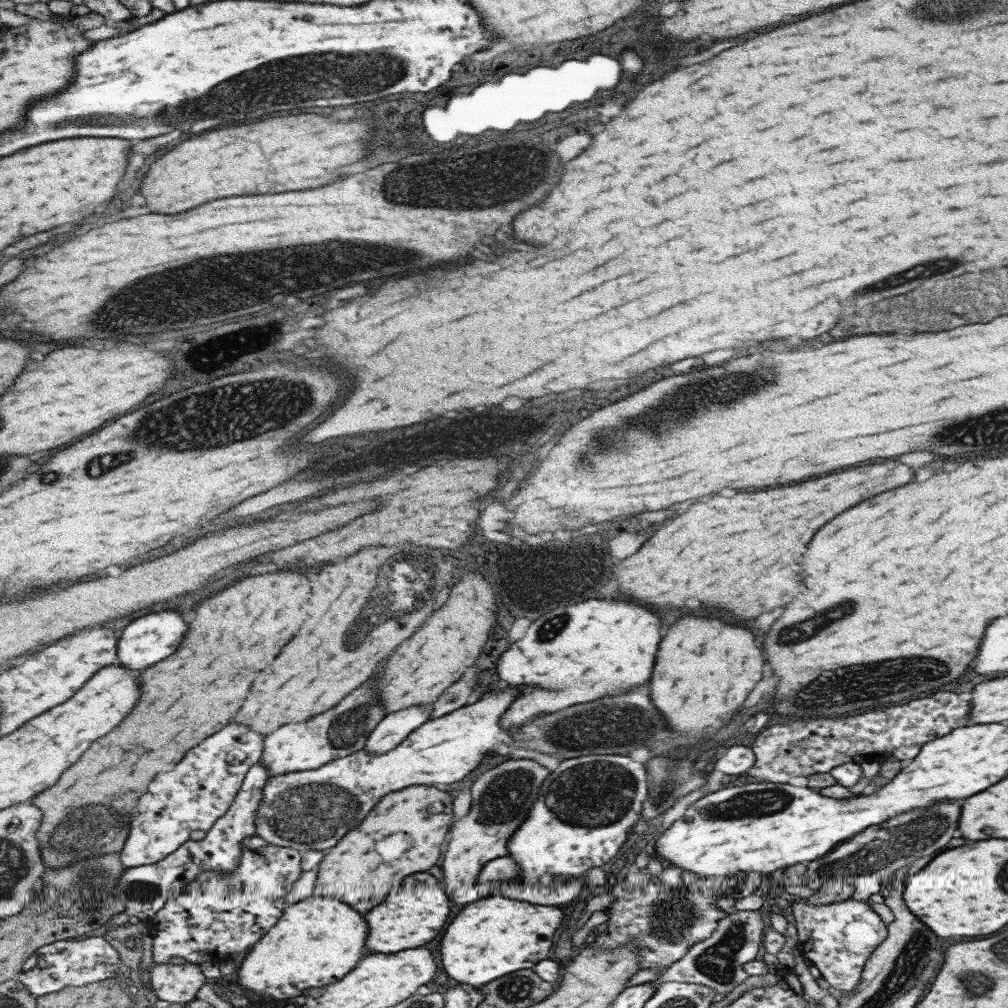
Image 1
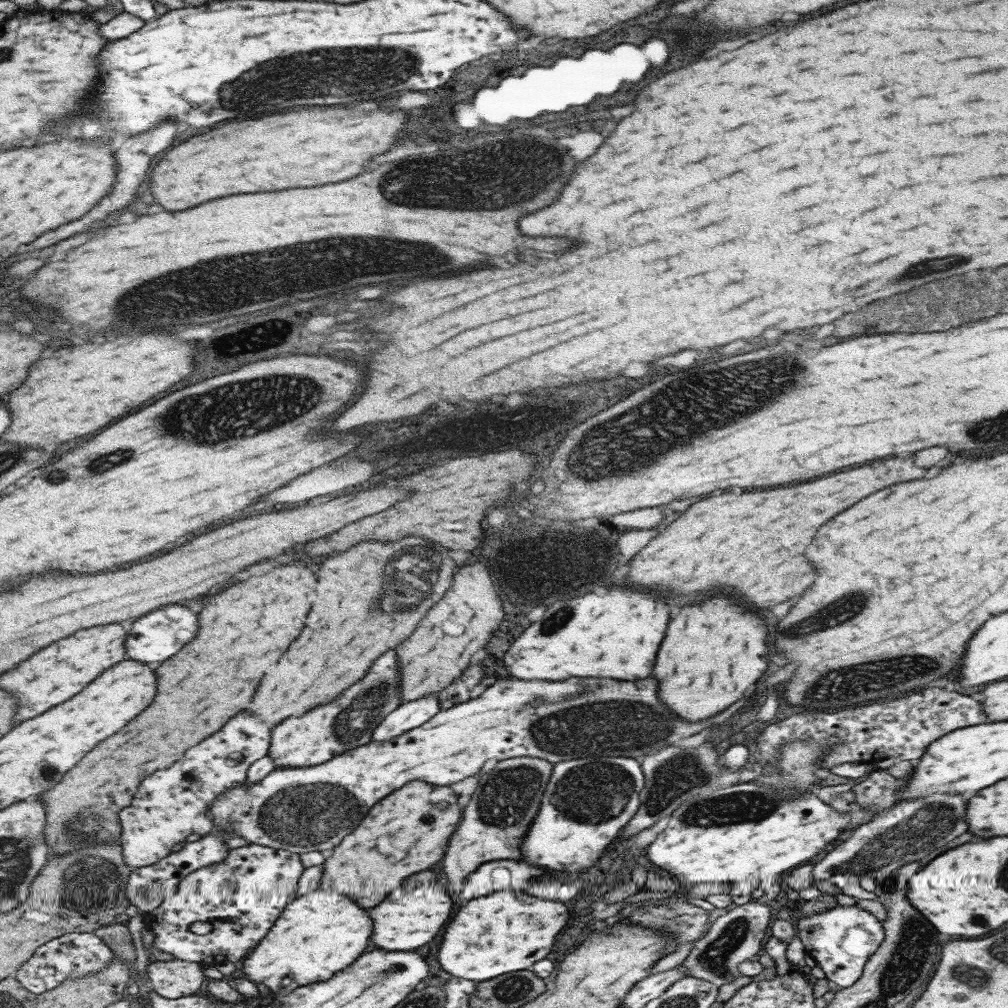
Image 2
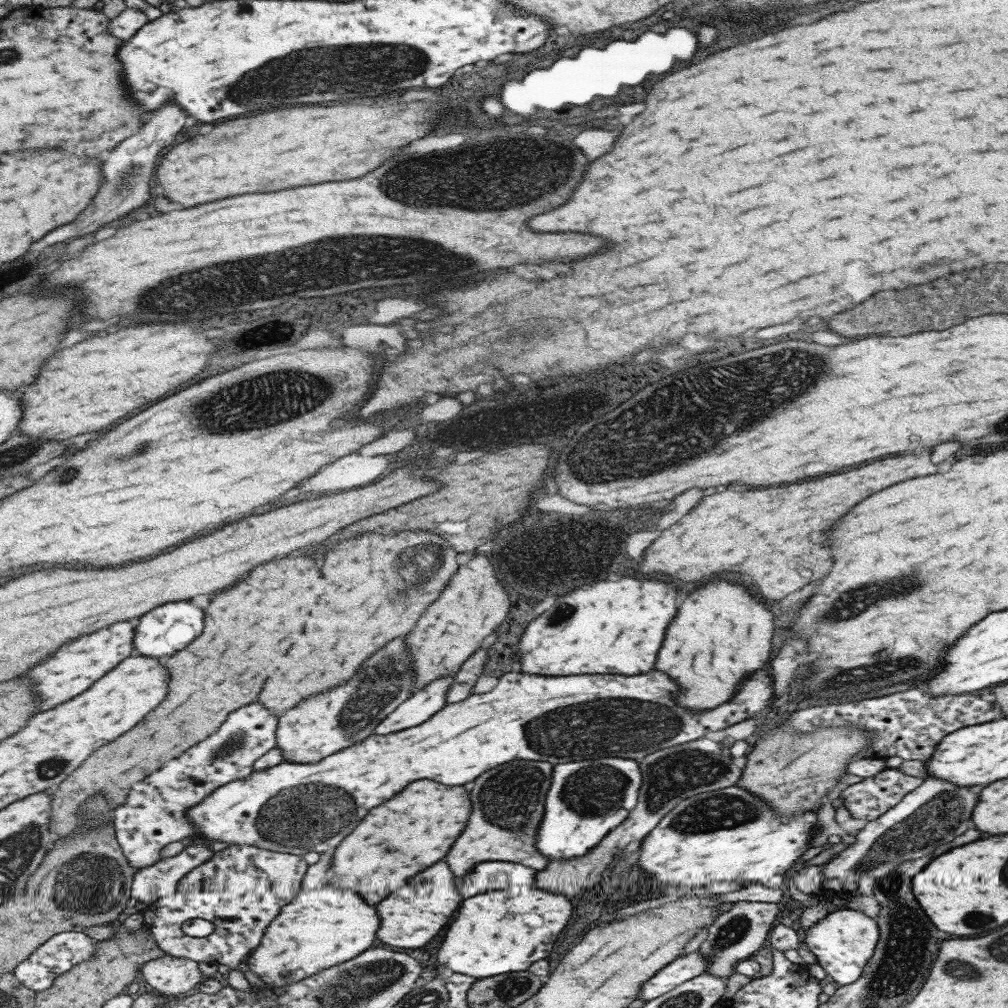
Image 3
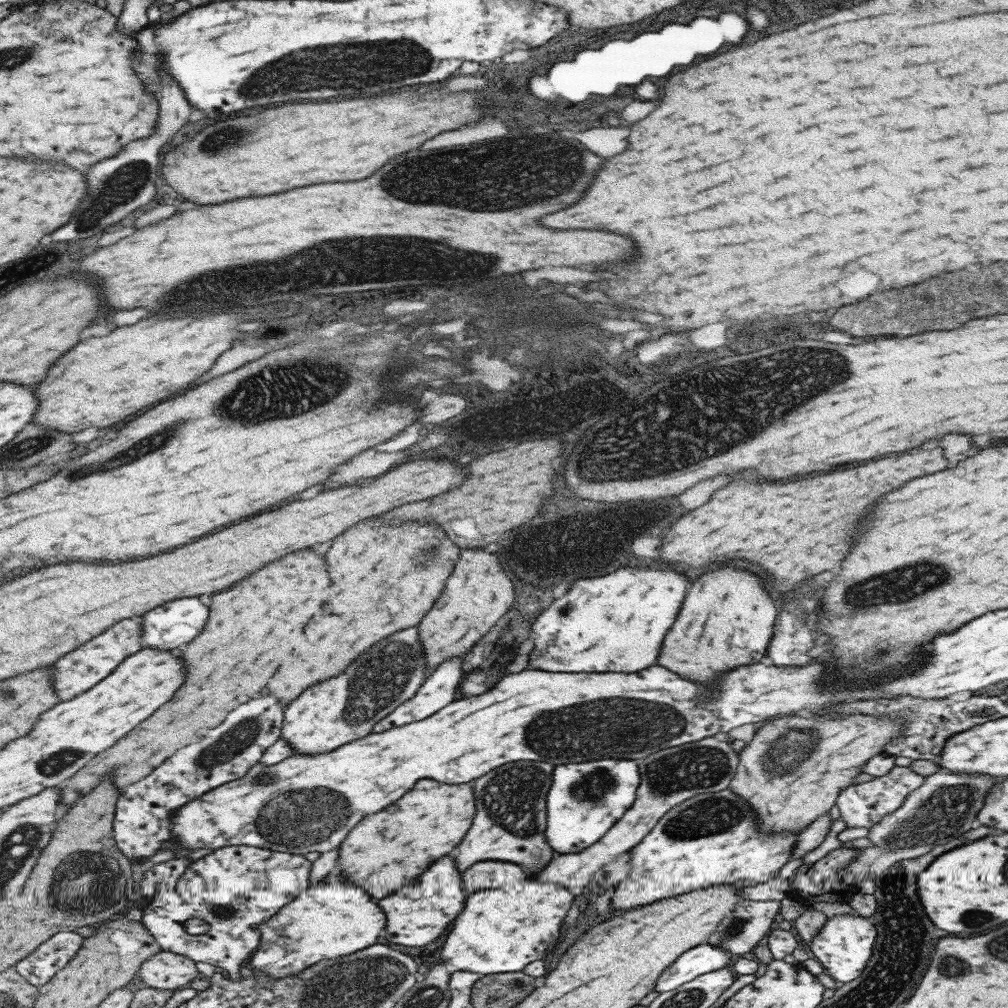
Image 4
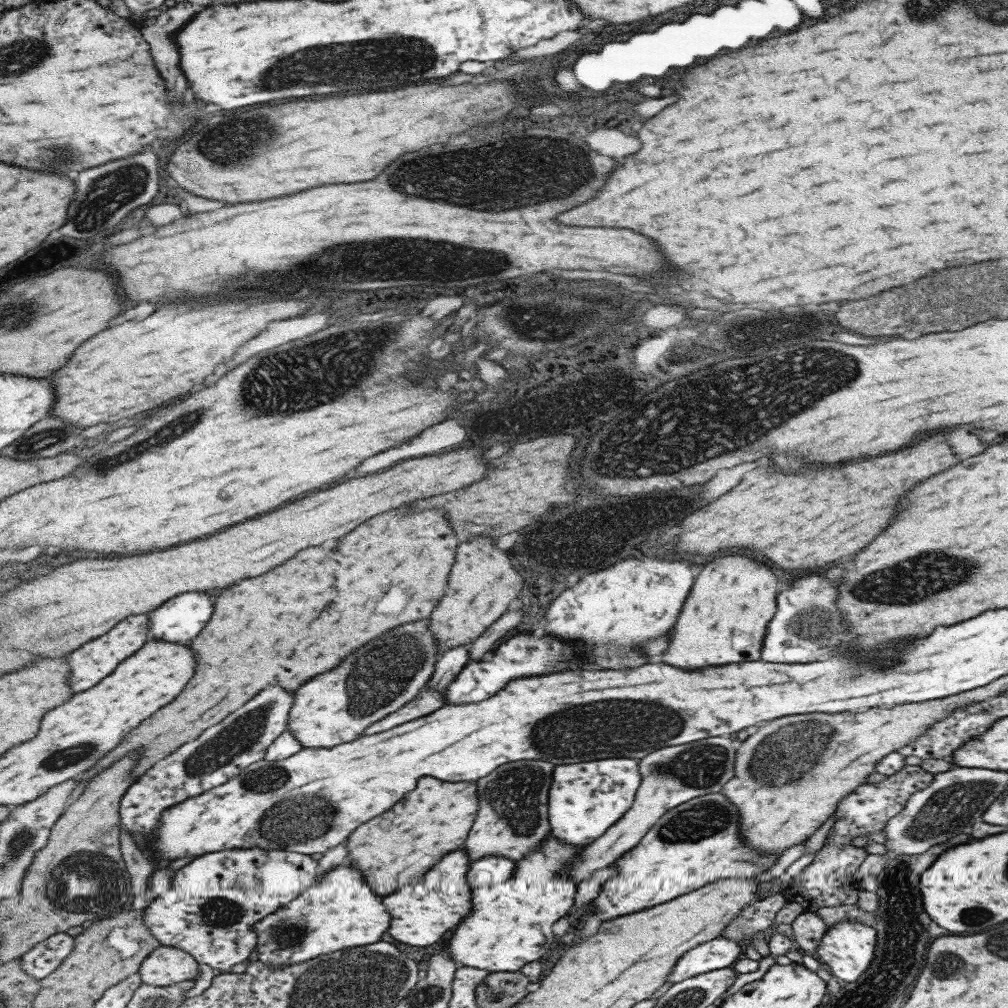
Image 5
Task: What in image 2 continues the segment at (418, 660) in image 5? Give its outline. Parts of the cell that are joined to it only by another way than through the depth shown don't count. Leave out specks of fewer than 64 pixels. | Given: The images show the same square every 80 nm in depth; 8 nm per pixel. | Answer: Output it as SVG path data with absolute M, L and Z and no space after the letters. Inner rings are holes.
M394 648L386 650L379 658L373 660L365 676L355 682L353 686L348 686L342 690L337 698L333 698L327 704L311 707L303 711L296 717L285 718L279 722L270 732L270 747L267 755L272 758L274 768L277 767L302 767L315 766L327 762L330 758L344 753L346 750L354 749L370 741L373 729L380 723L380 719L387 716L389 712L395 710L399 705L400 688L400 670L398 667L398 658Z

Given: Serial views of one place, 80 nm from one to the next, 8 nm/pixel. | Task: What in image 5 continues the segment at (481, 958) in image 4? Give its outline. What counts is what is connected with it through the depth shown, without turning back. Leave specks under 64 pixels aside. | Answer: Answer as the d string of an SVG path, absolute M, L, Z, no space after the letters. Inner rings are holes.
M551 834L529 856L520 858L514 866L512 877L498 885L476 886L471 890L471 914L459 922L449 940L449 956L457 966L468 966L492 972L517 972L523 965L537 961L545 954L553 940L551 924L573 908L571 904L576 882L564 872L578 855L577 847L557 842Z

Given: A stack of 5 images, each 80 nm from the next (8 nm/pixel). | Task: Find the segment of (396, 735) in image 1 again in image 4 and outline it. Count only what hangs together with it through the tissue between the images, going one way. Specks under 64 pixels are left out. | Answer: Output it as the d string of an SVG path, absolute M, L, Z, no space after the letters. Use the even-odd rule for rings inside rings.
M447 657L441 661L421 683L414 696L395 707L386 717L372 726L378 733L394 726L401 726L427 718L453 700L455 686L461 676L462 657Z

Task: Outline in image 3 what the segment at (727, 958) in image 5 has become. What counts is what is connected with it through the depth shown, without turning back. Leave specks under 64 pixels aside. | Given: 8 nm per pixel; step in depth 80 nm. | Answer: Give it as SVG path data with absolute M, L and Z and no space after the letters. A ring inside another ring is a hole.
M696 949L682 957L675 957L667 966L659 969L638 992L637 1000L651 1000L669 992L682 982L695 978L706 970L708 960Z

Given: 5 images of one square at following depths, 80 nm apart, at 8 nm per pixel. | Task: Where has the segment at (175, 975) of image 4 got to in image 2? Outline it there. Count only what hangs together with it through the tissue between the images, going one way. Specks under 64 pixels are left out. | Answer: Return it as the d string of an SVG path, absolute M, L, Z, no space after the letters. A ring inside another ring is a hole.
M179 959L149 961L145 974L152 991L166 999L195 995L206 979L202 965Z

